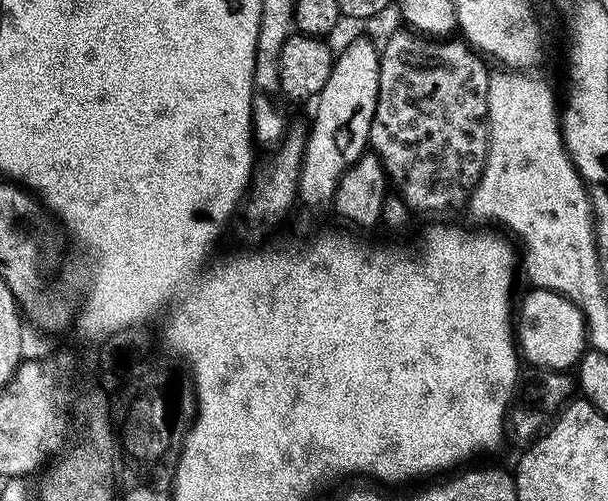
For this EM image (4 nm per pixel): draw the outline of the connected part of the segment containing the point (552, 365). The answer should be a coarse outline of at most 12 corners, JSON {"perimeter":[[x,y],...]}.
{"perimeter":[[531,288],[516,309],[521,360],[573,370],[588,349],[580,307]]}

